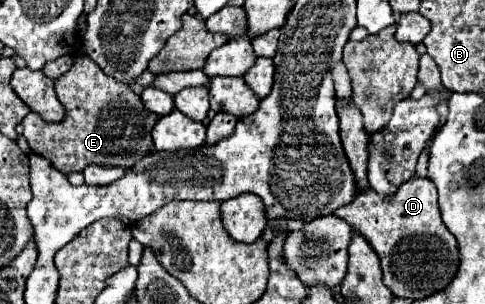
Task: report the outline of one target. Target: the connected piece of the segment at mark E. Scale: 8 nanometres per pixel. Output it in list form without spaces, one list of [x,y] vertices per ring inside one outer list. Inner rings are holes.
[[[80,56],[74,66],[56,80],[56,94],[66,108],[66,118],[62,122],[48,124],[38,118],[38,114],[28,114],[22,120],[22,126],[32,152],[50,160],[62,174],[82,172],[90,164],[120,166],[128,170],[150,154],[154,144],[150,132],[160,116],[144,108],[130,84],[106,76],[88,56]]]

